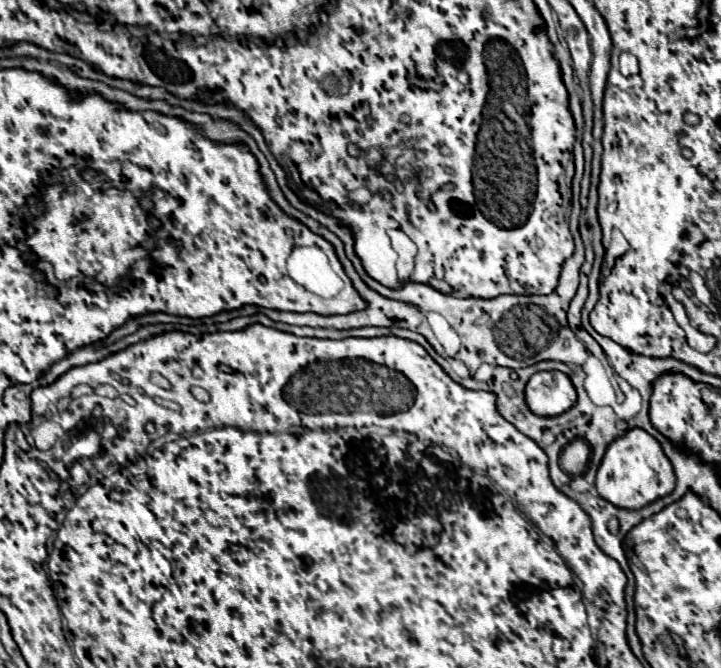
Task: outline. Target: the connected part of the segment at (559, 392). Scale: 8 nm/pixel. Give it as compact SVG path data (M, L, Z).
M537 372L525 386L525 400L537 416L559 416L577 404L577 390L563 372Z

